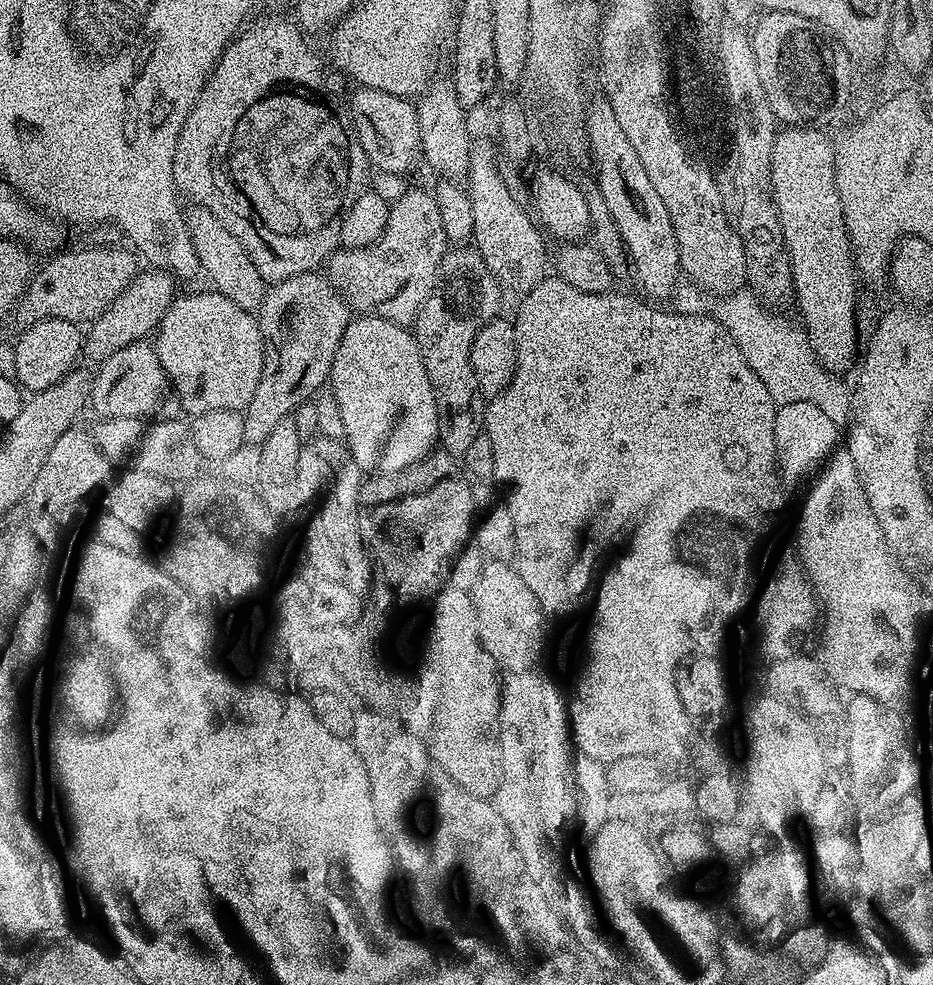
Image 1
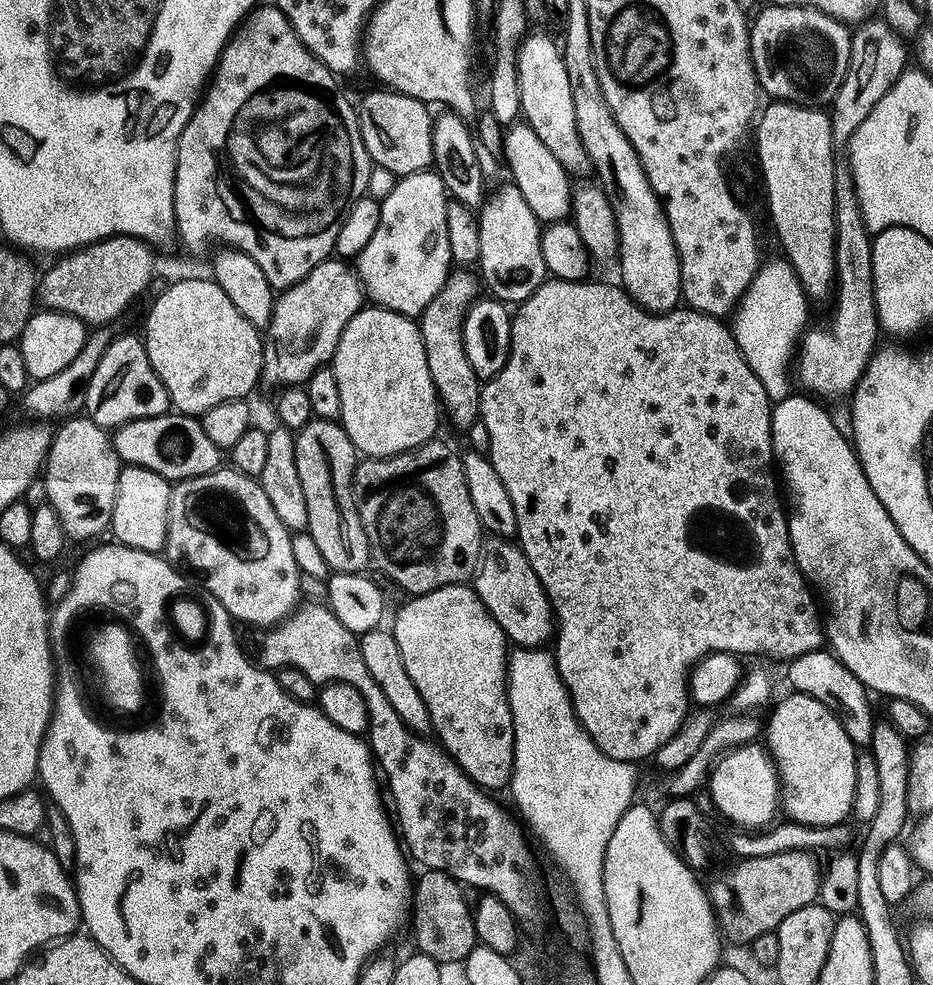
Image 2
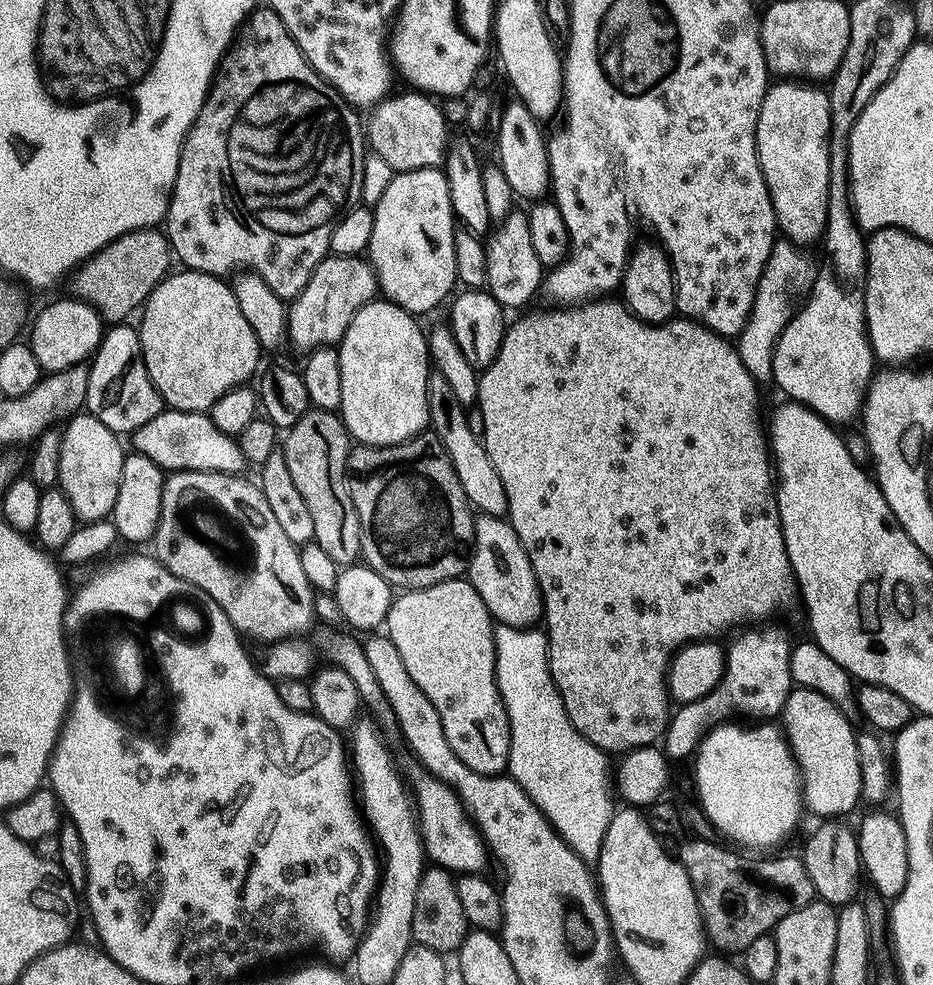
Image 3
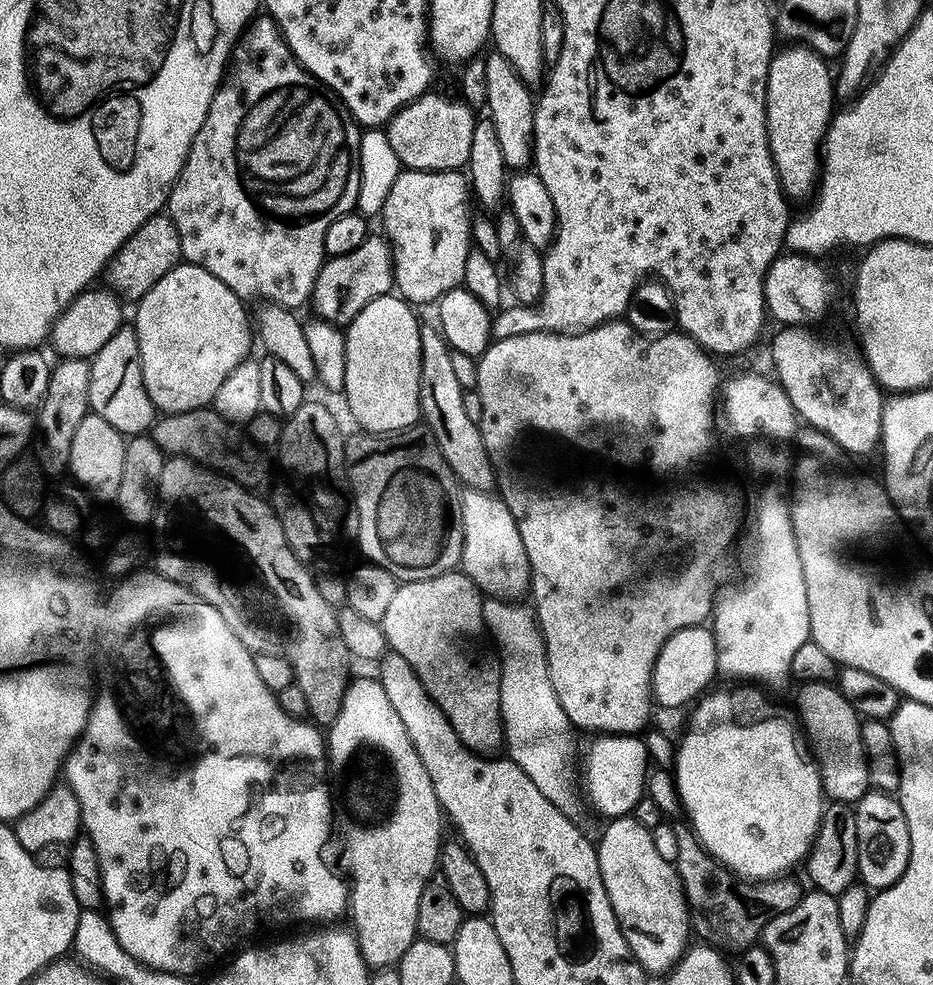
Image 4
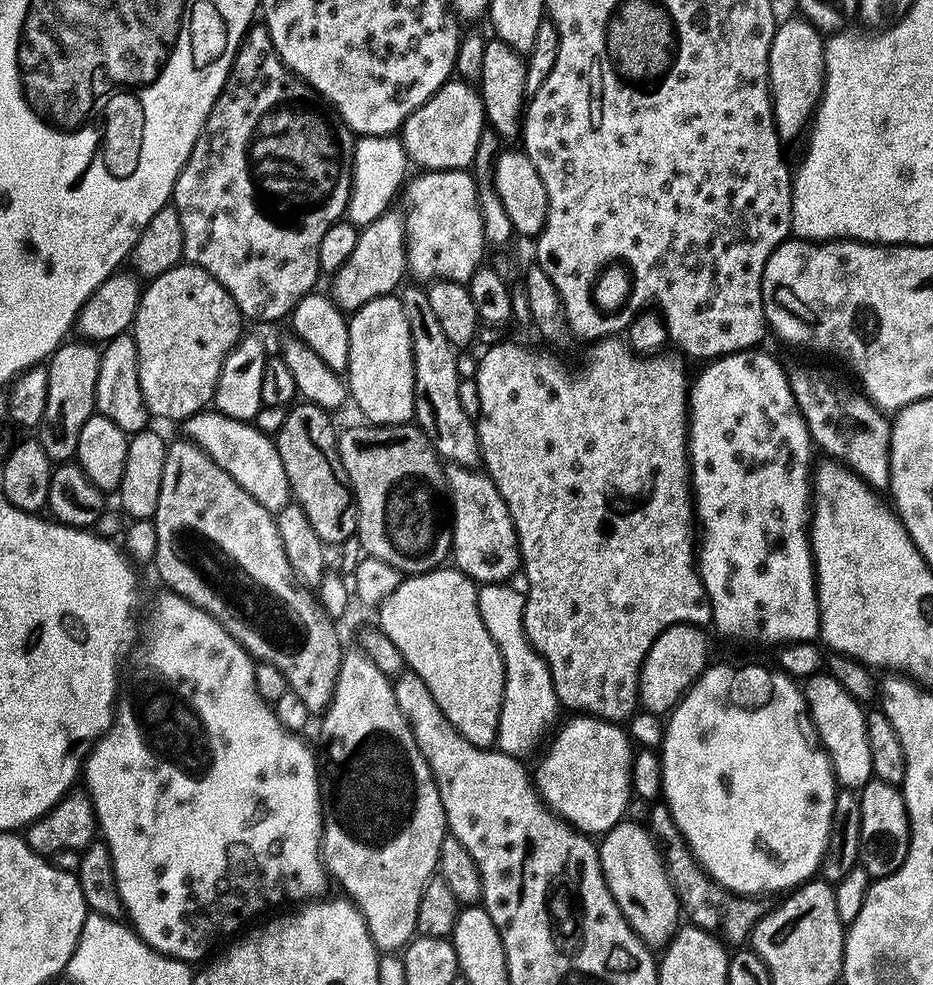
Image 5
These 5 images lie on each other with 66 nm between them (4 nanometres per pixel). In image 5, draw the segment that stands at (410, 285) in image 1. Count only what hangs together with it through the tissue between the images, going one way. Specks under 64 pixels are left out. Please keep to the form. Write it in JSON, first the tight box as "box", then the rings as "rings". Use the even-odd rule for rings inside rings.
{"box":[404,169,486,284],"rings":[[[467,169],[428,170],[418,175],[404,190],[410,197],[410,213],[404,216],[407,271],[418,282],[450,279],[466,284],[486,253],[477,181]]]}

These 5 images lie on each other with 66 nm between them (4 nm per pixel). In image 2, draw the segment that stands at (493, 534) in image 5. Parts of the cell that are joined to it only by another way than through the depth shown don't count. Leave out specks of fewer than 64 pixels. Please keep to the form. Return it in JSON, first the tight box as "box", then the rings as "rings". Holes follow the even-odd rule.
{"box":[474,538,553,648],"rings":[[[508,538],[489,539],[483,549],[480,566],[476,569],[474,587],[486,610],[490,610],[494,622],[498,622],[505,637],[513,645],[538,648],[553,639],[552,603],[548,601],[542,582],[538,582],[538,574],[534,574],[519,543]]]}

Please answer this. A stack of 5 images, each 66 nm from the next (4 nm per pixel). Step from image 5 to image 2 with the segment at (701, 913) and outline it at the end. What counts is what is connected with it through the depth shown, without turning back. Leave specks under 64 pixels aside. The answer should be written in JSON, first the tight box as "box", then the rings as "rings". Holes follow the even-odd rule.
{"box":[707,851,821,946],"rings":[[[811,851],[770,854],[769,857],[737,859],[721,876],[707,885],[708,900],[716,915],[717,929],[725,941],[750,946],[758,934],[775,932],[794,910],[817,903],[820,894],[821,865]]]}

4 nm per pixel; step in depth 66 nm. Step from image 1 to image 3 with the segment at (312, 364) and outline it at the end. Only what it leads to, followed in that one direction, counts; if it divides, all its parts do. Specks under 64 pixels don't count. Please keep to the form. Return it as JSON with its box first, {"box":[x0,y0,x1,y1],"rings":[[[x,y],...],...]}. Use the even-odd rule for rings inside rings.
{"box":[287,254,377,354],"rings":[[[329,254],[314,270],[310,282],[296,299],[287,305],[288,344],[302,354],[309,354],[318,348],[339,345],[346,334],[354,314],[362,310],[371,300],[377,299],[376,272],[363,255],[337,256]]]}

